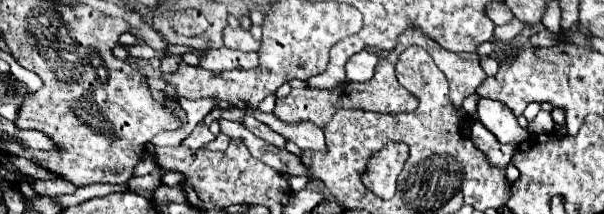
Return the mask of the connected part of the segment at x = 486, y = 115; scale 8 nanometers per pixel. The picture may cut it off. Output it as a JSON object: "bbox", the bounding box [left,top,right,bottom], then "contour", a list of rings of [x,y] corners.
{"bbox":[478,99,530,145],"contour":[[[480,99],[478,103],[478,119],[484,123],[488,131],[492,131],[500,143],[518,145],[530,137],[530,133],[518,125],[516,115],[504,103],[492,99]]]}

